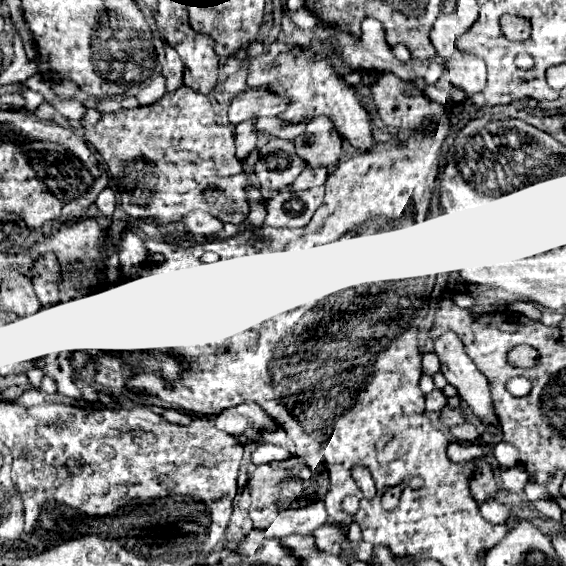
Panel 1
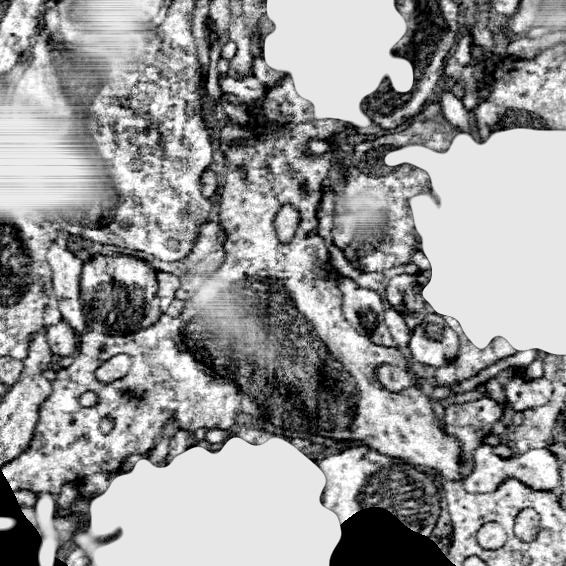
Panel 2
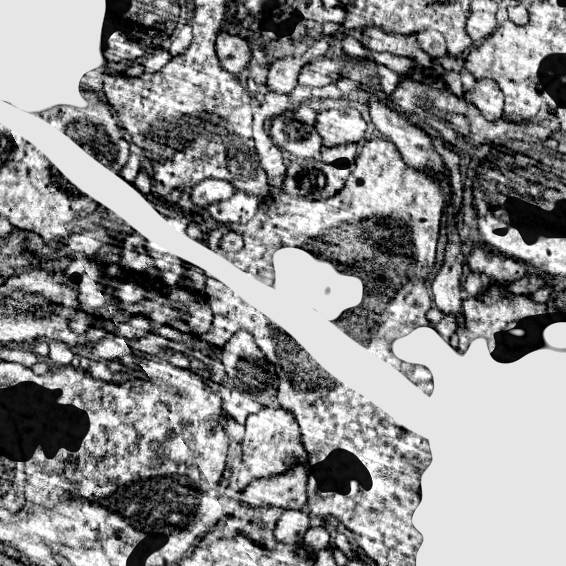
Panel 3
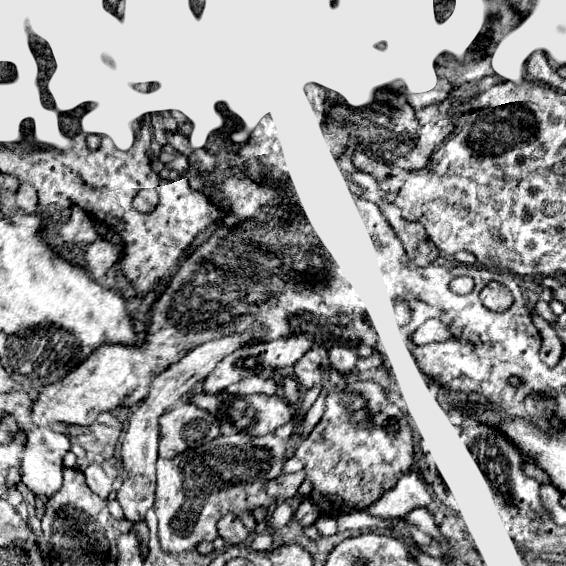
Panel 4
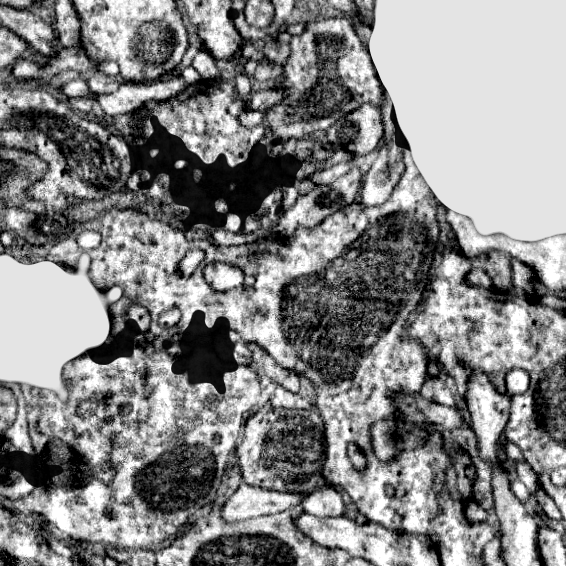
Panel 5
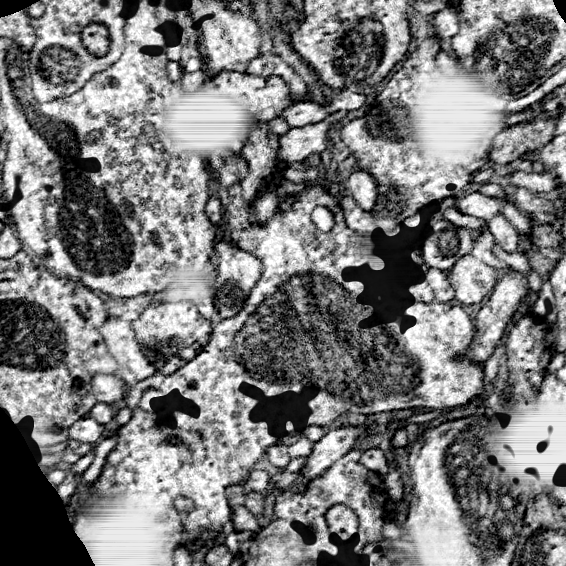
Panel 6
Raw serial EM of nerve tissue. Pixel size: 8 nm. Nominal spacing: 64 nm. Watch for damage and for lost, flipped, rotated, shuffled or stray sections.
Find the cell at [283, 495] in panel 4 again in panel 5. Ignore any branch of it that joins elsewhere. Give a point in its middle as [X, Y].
[267, 98]

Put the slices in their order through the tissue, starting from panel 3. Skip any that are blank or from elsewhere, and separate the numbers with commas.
3, 6, 1, 2, 5, 4

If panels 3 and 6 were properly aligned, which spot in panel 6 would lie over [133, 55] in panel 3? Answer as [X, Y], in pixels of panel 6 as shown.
[464, 61]

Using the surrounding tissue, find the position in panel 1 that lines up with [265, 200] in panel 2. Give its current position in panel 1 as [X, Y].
[194, 367]

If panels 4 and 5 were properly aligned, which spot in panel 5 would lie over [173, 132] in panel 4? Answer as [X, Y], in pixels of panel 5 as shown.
[441, 416]

